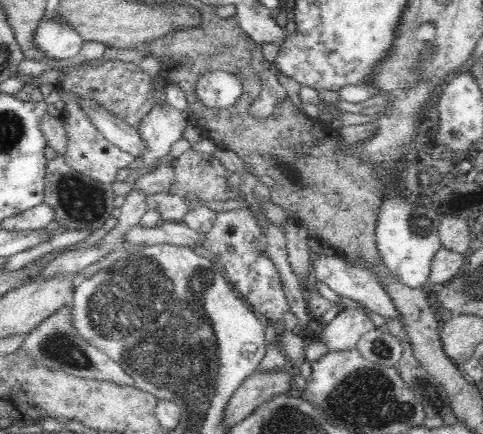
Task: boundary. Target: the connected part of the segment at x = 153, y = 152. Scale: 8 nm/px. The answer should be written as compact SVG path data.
M167 101L162 106L153 105L151 110L137 127L141 139L146 143L146 150L138 155L145 167L151 167L169 153L171 145L182 138L192 116L191 113L173 109Z

